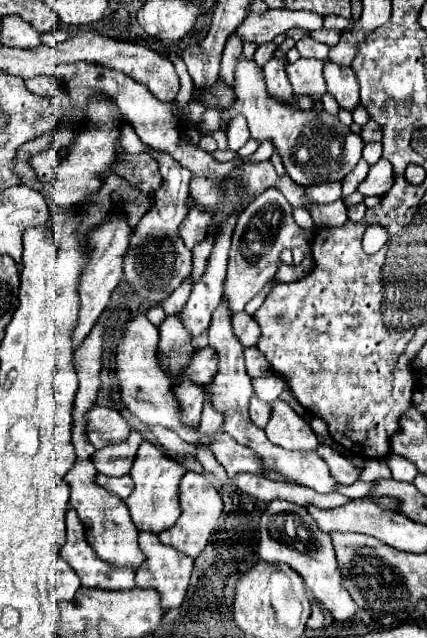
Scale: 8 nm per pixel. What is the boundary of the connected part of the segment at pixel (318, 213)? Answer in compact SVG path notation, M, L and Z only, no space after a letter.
M334 201L330 205L312 205L310 215L316 227L338 227L348 221L346 205L342 201Z

